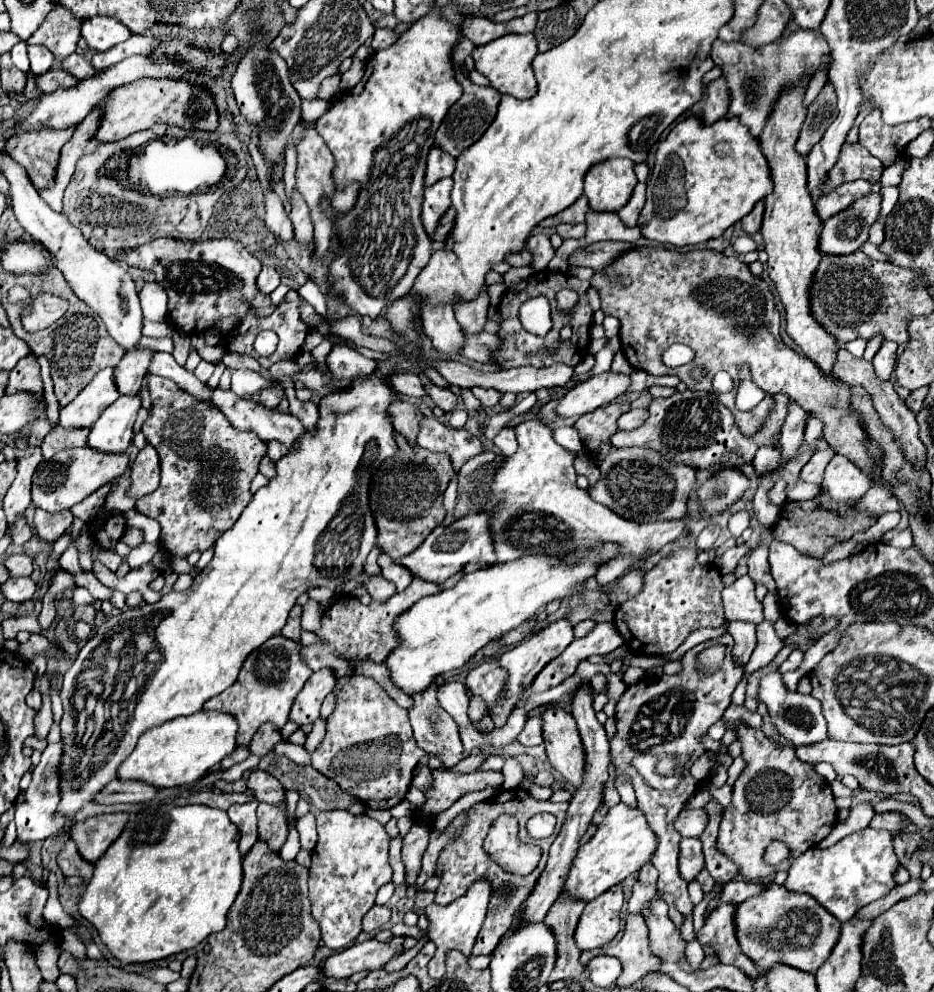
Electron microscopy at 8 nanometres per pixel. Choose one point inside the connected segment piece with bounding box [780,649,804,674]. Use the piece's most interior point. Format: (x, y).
(793, 661)

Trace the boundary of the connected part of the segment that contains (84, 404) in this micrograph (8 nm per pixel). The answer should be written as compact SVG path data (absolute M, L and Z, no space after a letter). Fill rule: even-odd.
M114 368L100 370L92 382L60 410L60 424L64 428L90 428L118 396Z

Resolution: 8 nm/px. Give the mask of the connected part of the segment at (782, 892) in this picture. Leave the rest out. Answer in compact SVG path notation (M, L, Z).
M770 882L768 890L742 902L736 918L736 936L742 952L764 970L776 962L816 972L834 950L840 938L842 924L818 900L802 892L790 892L784 886Z

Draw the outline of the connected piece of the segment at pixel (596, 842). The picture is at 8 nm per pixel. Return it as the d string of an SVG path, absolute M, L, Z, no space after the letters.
M620 802L608 810L594 838L588 844L580 846L562 892L568 892L574 898L592 900L606 892L608 888L620 884L626 876L638 872L644 864L650 864L656 846L658 836L654 834L654 830L650 830L648 818L646 814L642 814L640 806L628 806Z

